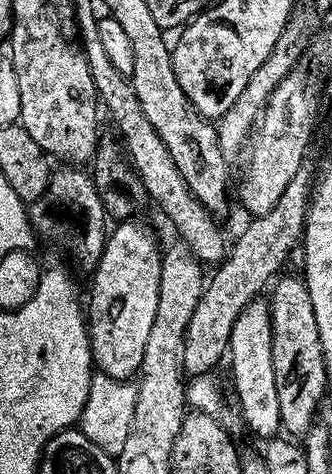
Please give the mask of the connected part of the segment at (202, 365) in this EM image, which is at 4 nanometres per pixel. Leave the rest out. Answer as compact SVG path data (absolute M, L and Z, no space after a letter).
M304 162L289 184L283 191L279 201L267 212L267 214L252 217L245 230L238 236L234 246L228 249L225 259L214 269L215 274L208 277L205 289L201 292L199 305L195 306L195 313L191 316L191 322L185 331L182 347L182 369L190 377L208 375L221 358L224 359L228 351L232 328L239 314L252 300L256 299L260 292L282 271L281 266L286 262L296 242L302 239L305 230L306 210L309 209L309 198L312 192L312 183L315 172L310 163Z

